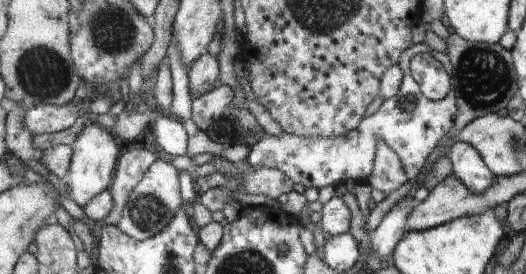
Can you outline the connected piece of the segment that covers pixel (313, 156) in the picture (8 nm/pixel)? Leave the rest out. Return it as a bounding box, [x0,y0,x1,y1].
[245,62,458,190]

